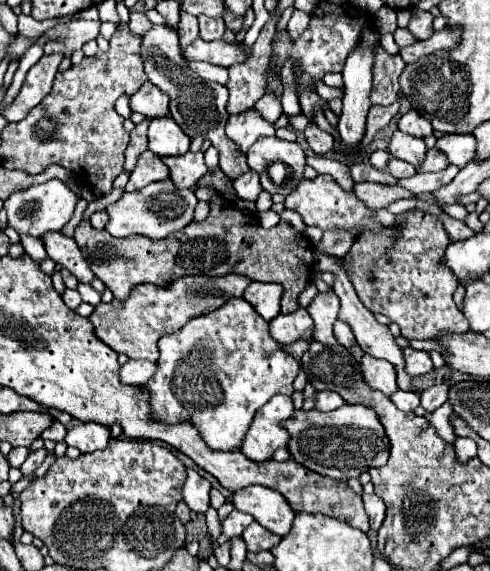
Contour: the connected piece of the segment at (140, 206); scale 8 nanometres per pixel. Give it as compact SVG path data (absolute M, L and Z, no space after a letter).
M159 180L153 182L137 192L125 192L115 204L107 206L109 222L105 230L117 238L129 236L129 234L141 234L147 238L165 238L181 228L185 228L191 218L193 210L197 206L197 198L191 190L179 190L171 180Z

